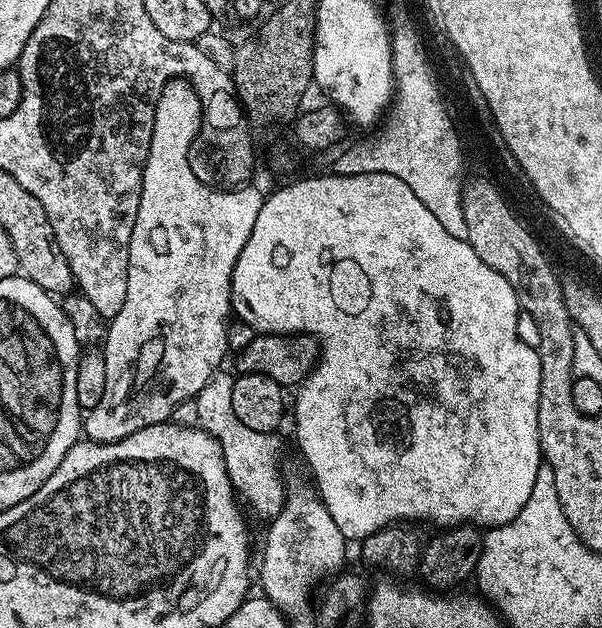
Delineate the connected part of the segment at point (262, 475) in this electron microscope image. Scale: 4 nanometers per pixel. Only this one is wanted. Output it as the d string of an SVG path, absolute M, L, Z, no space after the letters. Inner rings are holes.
M220 368L210 376L209 382L205 384L194 397L197 402L198 425L204 431L216 439L221 456L226 464L227 476L230 485L243 494L244 498L251 504L252 508L266 518L273 518L283 508L285 499L285 488L282 479L275 477L273 470L275 466L275 450L273 448L273 439L268 433L251 430L235 414L233 414L233 382L234 375L227 373L226 369Z

